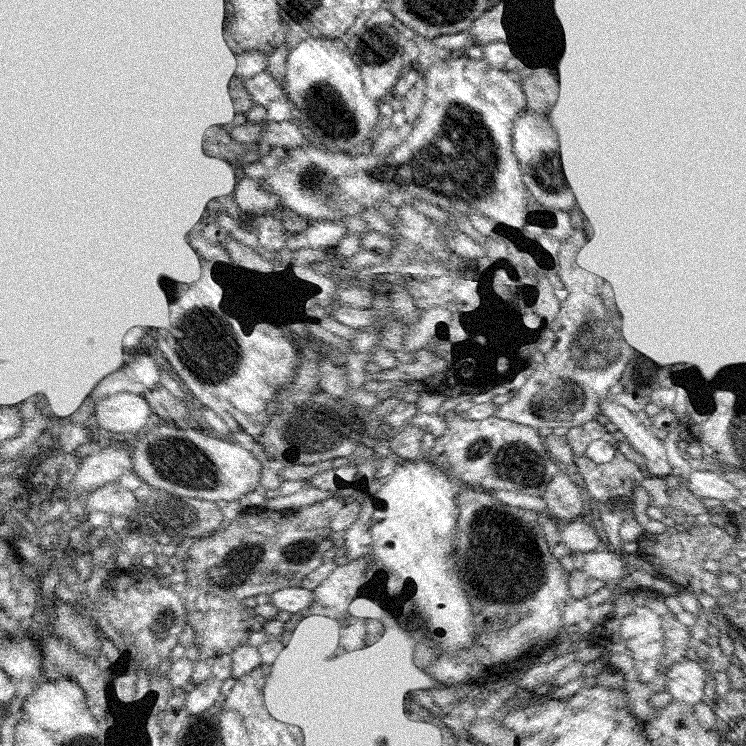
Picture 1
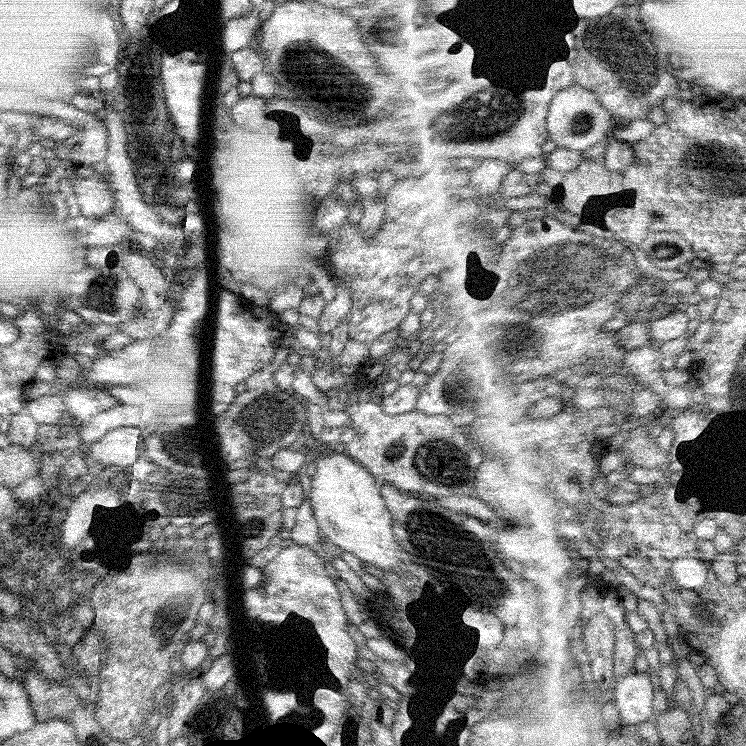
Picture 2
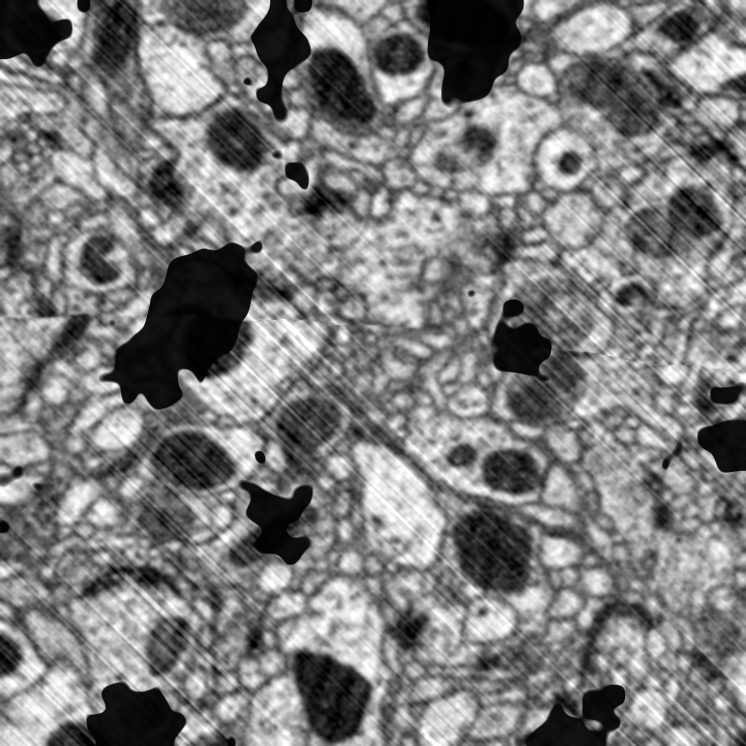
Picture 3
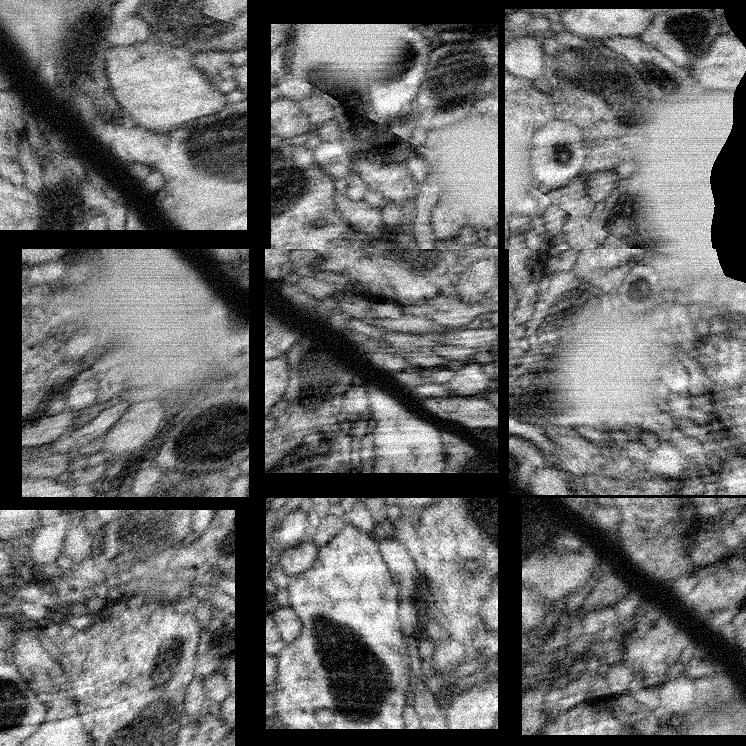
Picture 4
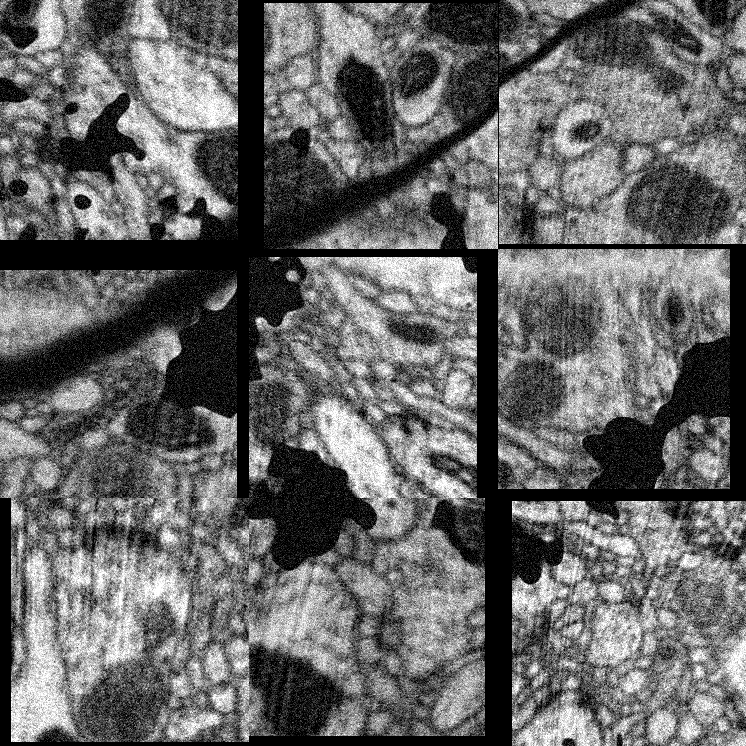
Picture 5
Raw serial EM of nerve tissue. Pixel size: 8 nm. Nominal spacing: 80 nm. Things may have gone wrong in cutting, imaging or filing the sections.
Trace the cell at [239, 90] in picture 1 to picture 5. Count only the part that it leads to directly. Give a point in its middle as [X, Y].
[296, 106]

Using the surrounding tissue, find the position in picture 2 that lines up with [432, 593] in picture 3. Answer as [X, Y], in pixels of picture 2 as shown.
[395, 585]

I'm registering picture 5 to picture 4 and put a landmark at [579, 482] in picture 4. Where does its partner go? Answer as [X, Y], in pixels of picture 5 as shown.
[567, 477]

